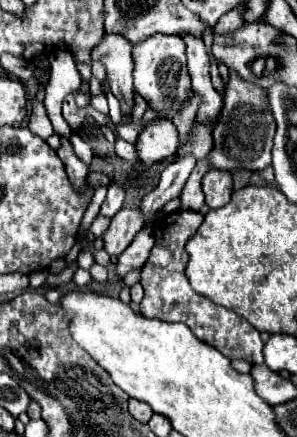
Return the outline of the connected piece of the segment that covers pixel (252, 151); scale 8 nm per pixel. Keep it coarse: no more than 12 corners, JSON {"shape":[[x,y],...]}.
{"shape":[[230,74],[214,148],[180,194],[202,208],[200,180],[270,166],[276,122],[266,92]]}

